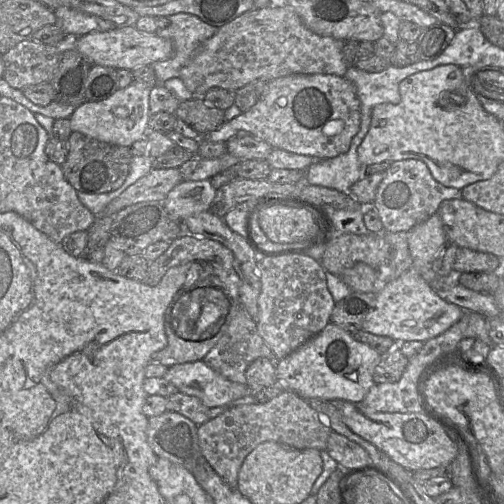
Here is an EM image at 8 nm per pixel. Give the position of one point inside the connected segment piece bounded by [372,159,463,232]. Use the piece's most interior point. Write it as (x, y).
(408, 195)

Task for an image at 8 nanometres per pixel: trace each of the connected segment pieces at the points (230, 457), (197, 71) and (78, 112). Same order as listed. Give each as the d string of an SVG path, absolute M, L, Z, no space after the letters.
M283 390L265 403L232 405L207 422L198 425L201 452L213 470L232 488L238 488L238 473L246 456L260 443L274 441L295 449L314 448L319 451L327 447L332 429L324 424L324 418L314 410L307 400L290 390Z
M289 5L253 8L220 26L217 32L194 51L192 58L180 69L179 77L193 94L203 98L213 87L236 91L254 80L272 80L290 74L331 74L344 76L349 65L345 62L343 41L318 35L309 30Z
M132 82L126 88L119 88L104 100L81 104L69 118L71 130L101 142L130 147L134 142L146 138L149 131L151 88L143 83Z

